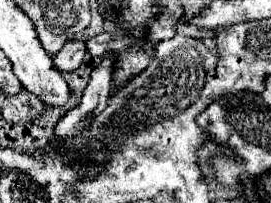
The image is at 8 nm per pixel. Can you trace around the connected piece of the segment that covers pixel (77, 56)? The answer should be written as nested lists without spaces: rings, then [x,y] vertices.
[[[69,40],[69,44],[65,44],[53,58],[53,66],[59,72],[73,72],[81,66],[83,56],[85,56],[85,44],[79,40]]]

